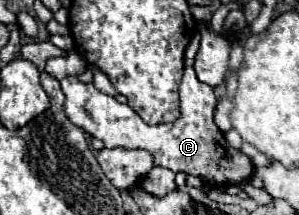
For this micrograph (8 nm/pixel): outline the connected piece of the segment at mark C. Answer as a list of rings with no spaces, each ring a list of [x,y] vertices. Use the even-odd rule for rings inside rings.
[[[194,38],[186,48],[186,68],[182,80],[182,116],[172,124],[146,124],[128,104],[120,104],[116,98],[100,92],[94,84],[80,82],[78,74],[66,76],[60,86],[66,96],[64,110],[72,124],[80,126],[90,136],[104,140],[106,148],[144,148],[154,154],[158,166],[170,168],[174,172],[198,174],[212,184],[240,184],[252,176],[252,162],[246,154],[234,150],[224,140],[224,134],[214,124],[214,92],[212,86],[200,82],[192,70],[192,60],[196,56],[200,40]]]

